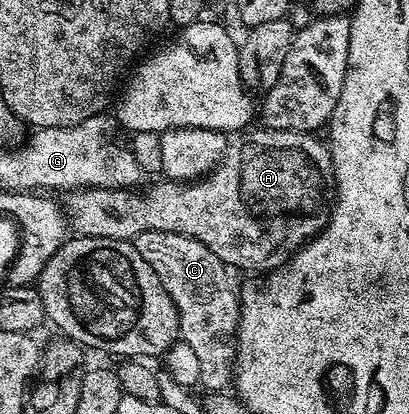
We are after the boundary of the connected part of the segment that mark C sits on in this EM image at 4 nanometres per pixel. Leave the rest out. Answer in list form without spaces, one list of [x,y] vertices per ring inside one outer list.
[[[145,231],[135,237],[133,244],[141,259],[153,267],[177,307],[179,336],[193,347],[201,366],[199,385],[207,391],[226,390],[237,369],[241,289],[238,284],[235,286],[236,274],[209,247],[183,233]]]

